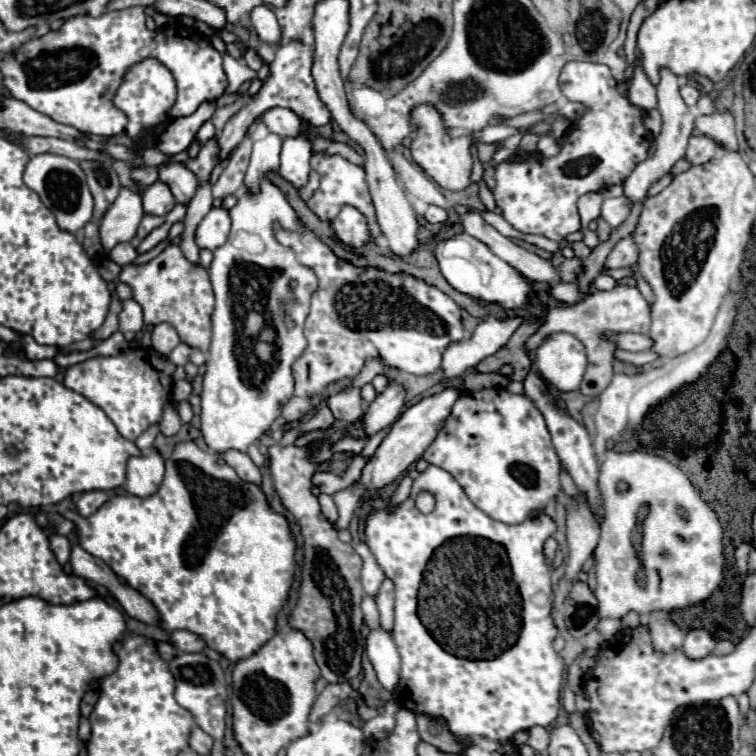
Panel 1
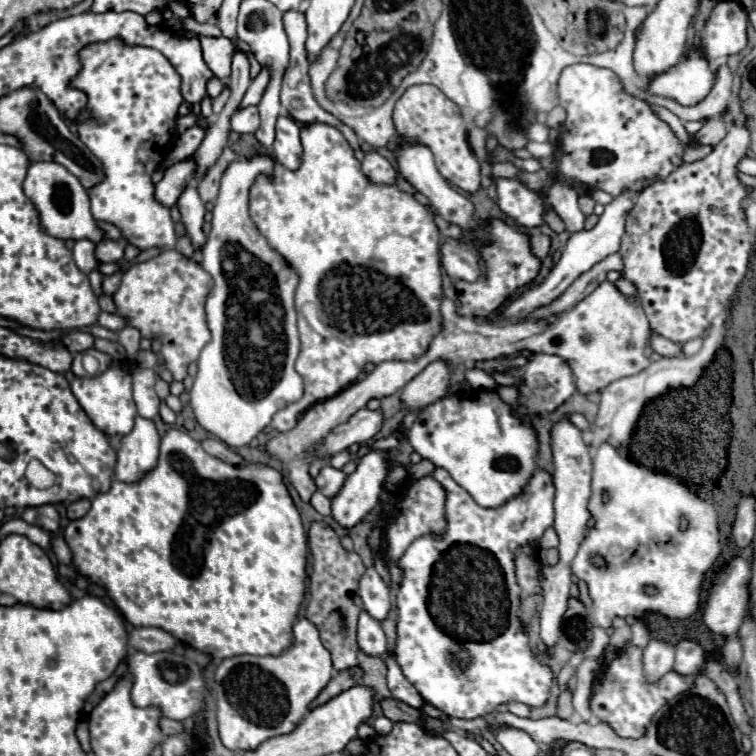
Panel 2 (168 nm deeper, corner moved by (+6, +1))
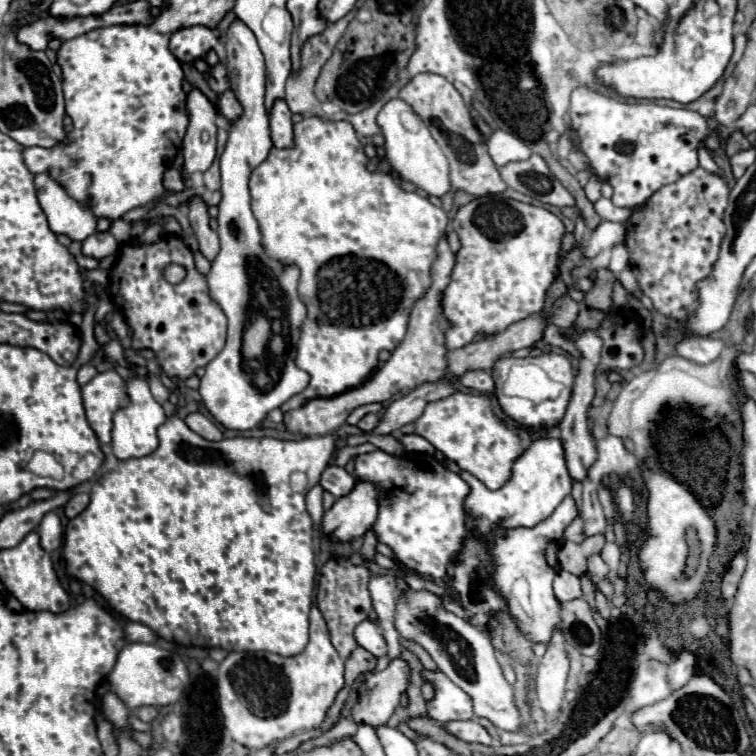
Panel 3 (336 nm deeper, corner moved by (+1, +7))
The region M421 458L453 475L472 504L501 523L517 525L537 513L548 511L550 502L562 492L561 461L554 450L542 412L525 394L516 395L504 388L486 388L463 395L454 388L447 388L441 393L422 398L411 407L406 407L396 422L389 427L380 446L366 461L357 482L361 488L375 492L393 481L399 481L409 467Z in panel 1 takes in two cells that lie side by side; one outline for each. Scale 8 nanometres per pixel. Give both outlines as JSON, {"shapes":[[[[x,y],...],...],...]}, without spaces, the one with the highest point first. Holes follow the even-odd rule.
{"shapes":[[[[447,388],[441,393],[422,398],[419,403],[411,407],[406,407],[396,419],[396,422],[389,427],[387,435],[380,446],[366,461],[360,479],[357,479],[359,486],[375,492],[393,481],[399,481],[409,467],[421,459],[426,448],[434,441],[438,430],[441,430],[441,425],[444,424],[446,418],[449,418],[454,402],[460,397],[460,394],[454,388]]],[[[489,388],[460,394],[454,402],[449,418],[438,430],[422,459],[441,467],[460,483],[472,504],[495,521],[517,525],[537,513],[548,511],[549,504],[560,492],[561,461],[551,441],[542,412],[525,394],[516,395],[506,389]]]]}

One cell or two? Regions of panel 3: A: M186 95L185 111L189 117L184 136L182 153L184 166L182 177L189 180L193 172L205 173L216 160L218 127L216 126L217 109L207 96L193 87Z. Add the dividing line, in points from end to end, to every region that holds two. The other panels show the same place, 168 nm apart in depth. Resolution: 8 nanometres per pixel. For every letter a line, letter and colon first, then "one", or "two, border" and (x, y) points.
A: one

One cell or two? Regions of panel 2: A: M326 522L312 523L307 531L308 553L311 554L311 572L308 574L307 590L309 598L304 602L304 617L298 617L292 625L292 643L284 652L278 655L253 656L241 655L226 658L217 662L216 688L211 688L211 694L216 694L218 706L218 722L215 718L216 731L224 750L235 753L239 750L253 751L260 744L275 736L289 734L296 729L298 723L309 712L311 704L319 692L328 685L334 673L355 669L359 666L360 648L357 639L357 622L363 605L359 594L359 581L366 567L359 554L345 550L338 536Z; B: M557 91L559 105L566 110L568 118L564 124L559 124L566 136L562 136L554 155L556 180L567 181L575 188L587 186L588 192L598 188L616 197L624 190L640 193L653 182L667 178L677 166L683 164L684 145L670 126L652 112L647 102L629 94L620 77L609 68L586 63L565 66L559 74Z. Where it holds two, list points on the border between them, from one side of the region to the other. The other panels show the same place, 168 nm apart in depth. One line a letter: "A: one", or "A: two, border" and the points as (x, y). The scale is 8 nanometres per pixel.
A: two, border (304, 617), (316, 627), (321, 644), (330, 654), (332, 670), (334, 672)
B: one

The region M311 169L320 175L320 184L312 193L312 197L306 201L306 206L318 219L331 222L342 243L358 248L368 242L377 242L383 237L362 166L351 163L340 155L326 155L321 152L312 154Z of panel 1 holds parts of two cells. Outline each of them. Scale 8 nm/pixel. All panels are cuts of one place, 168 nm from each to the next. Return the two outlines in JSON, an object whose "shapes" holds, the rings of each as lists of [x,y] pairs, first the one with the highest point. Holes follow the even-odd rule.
{"shapes":[[[[321,152],[312,154],[311,169],[320,175],[320,184],[318,189],[312,193],[312,197],[306,201],[306,206],[318,216],[318,219],[331,222],[335,216],[339,215],[344,206],[355,207],[368,220],[370,242],[377,242],[379,238],[383,237],[377,215],[375,215],[375,207],[368,190],[368,184],[366,184],[365,169],[362,166],[351,163],[340,155],[326,155],[326,153]]],[[[344,206],[331,224],[338,239],[349,247],[358,248],[370,242],[368,220],[355,207]]]]}

